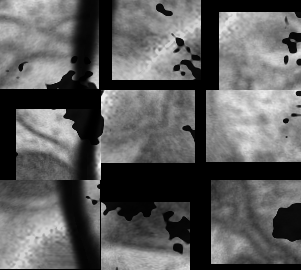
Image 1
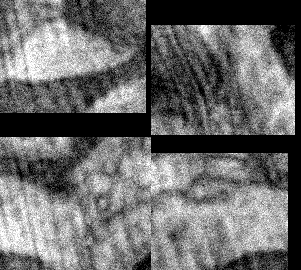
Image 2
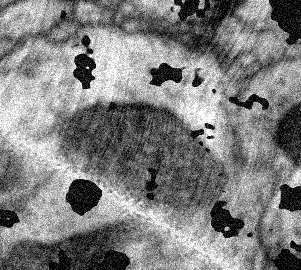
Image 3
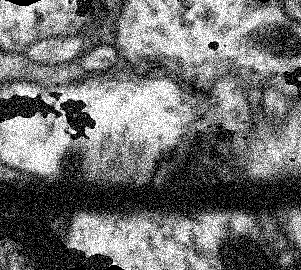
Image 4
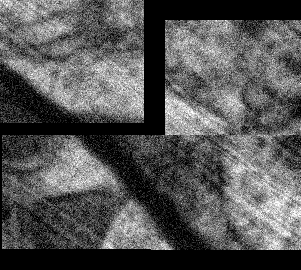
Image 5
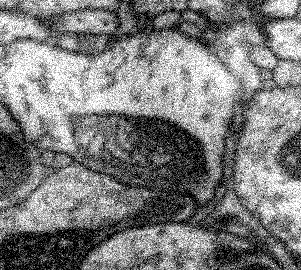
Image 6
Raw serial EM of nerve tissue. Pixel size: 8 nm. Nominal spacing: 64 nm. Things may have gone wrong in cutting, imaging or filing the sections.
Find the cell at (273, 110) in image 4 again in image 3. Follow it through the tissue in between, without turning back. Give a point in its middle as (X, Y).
(272, 43)

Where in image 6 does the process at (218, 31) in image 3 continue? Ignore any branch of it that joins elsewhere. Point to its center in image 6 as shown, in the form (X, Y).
(265, 57)

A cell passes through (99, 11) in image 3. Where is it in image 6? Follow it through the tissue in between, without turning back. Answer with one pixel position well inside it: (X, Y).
(88, 22)

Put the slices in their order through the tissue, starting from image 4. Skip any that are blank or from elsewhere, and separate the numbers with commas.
4, 1, 5, 6, 2, 3

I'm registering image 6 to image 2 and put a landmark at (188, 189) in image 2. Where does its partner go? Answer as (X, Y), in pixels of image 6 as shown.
(51, 39)

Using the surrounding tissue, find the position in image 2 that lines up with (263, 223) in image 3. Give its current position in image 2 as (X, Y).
(267, 126)

